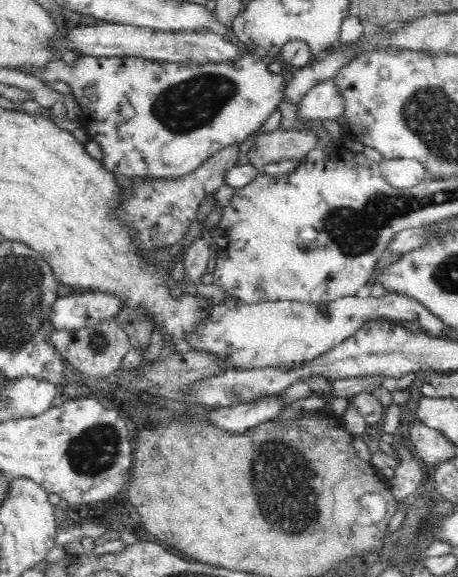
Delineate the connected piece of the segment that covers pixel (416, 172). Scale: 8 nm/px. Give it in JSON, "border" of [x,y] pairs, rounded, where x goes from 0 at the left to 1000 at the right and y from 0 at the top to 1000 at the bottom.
{"border":[[[841,276],[830,279],[836,310],[858,324],[889,328],[932,310],[926,286],[908,276]]]}

